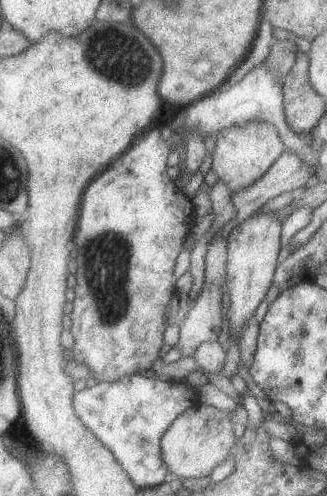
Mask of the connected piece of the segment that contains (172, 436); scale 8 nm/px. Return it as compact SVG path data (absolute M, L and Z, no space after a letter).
M199 402L182 412L161 437L162 457L171 473L181 480L209 476L236 446L233 421L227 410Z

